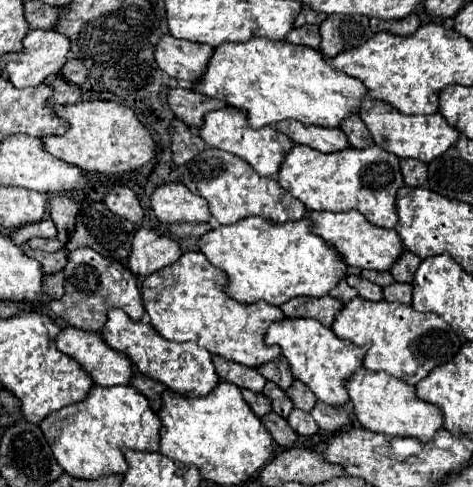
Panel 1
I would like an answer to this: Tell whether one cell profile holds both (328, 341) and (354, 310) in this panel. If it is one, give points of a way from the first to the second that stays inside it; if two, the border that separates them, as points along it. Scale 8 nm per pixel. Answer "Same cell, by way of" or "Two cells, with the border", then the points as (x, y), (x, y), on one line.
Two cells, with the border (332, 328), (333, 333), (337, 337), (349, 340), (351, 343), (365, 348), (364, 368)

